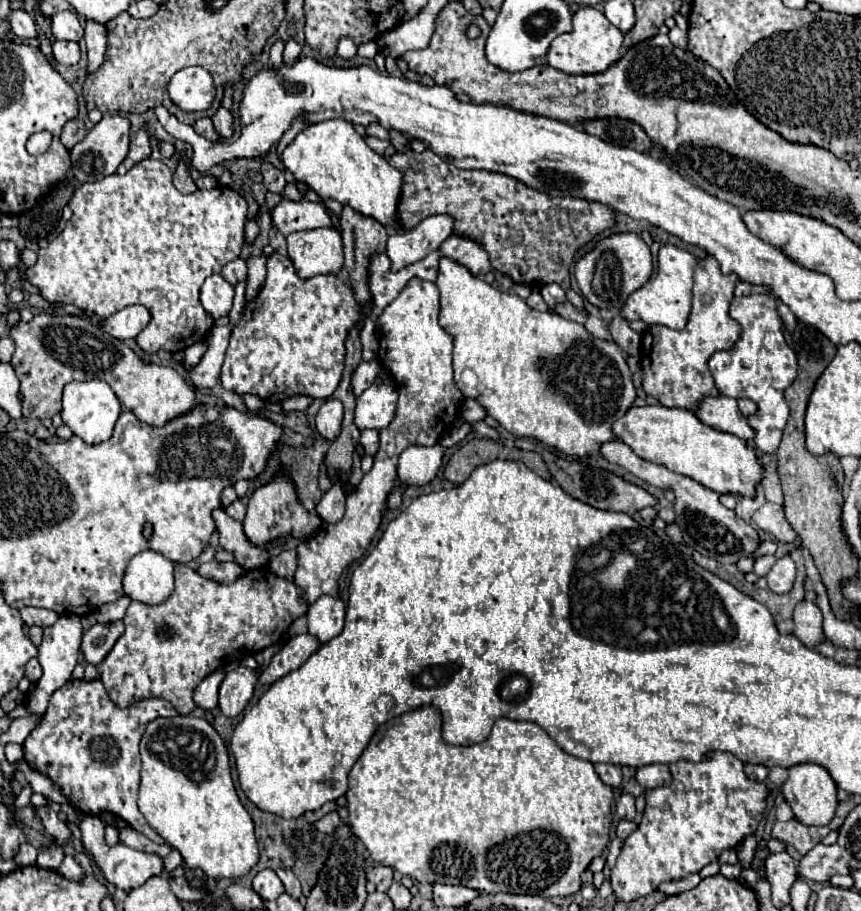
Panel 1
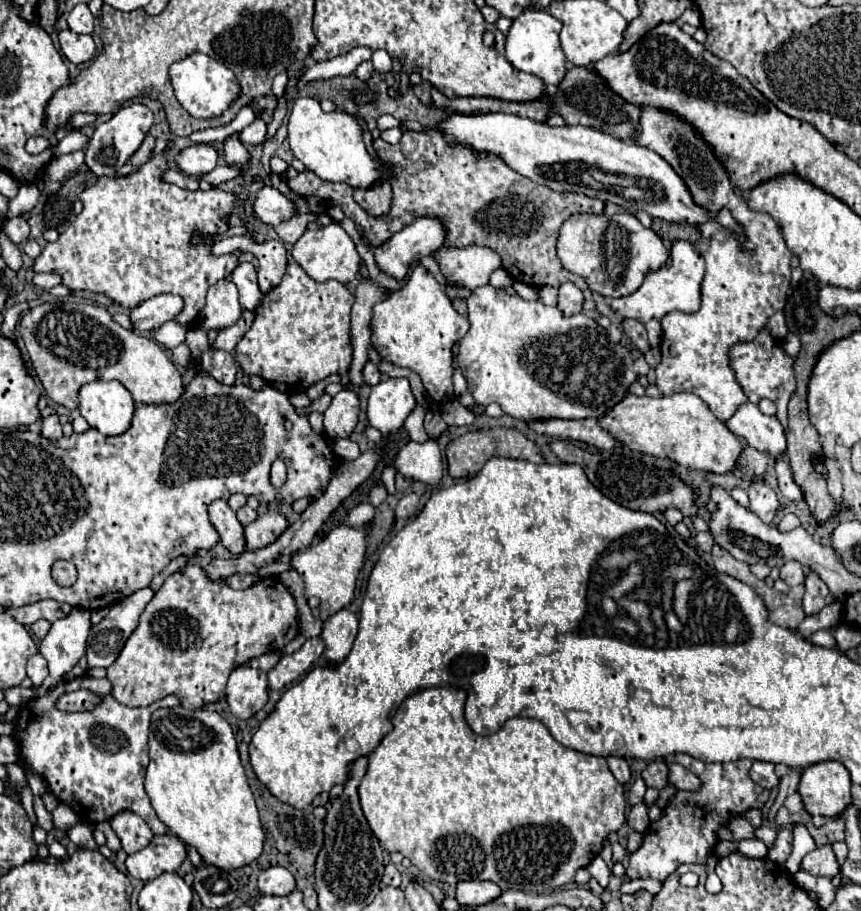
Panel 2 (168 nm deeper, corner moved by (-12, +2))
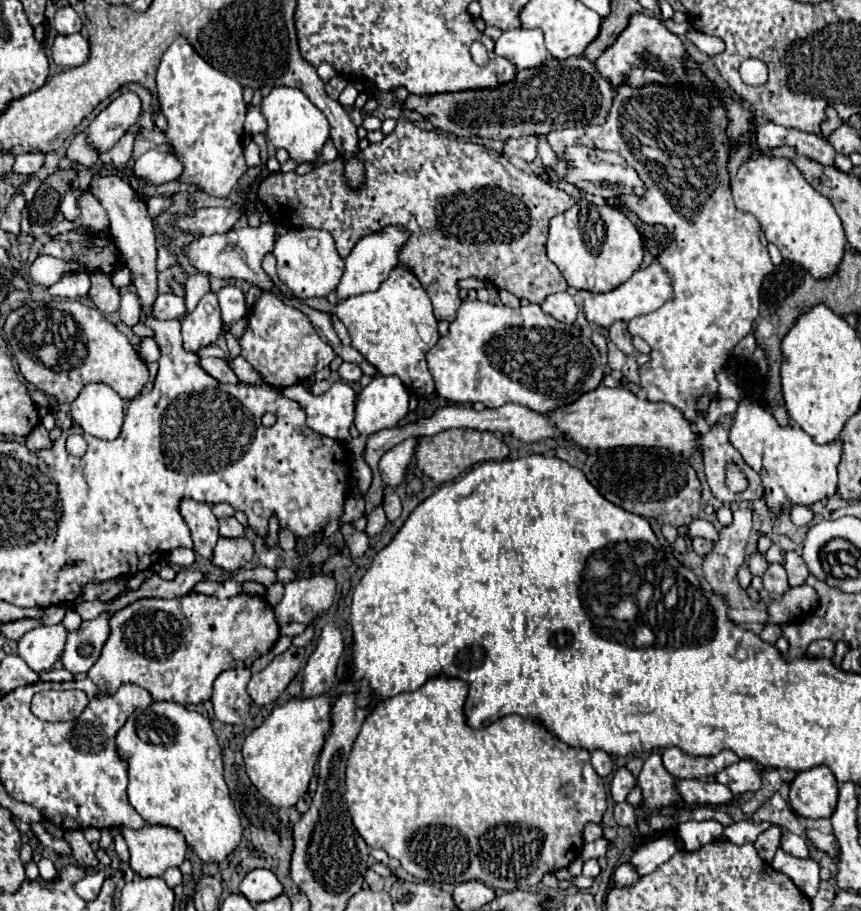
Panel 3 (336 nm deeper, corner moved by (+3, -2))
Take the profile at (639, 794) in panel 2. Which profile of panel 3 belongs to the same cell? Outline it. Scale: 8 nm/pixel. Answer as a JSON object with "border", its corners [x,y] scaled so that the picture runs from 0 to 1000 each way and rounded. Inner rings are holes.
{"border":[[[720,842],[720,844],[713,849],[711,862],[708,862],[711,877],[713,877],[715,881],[722,881],[722,879],[727,877],[727,873],[734,868],[736,862],[739,862],[739,853],[736,853],[727,842]]]}

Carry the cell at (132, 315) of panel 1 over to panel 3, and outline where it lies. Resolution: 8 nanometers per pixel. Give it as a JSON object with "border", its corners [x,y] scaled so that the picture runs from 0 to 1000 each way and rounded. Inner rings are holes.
{"border":[[[195,322],[195,324],[184,324],[184,328],[179,330],[179,339],[177,339],[177,346],[181,350],[207,350],[216,344],[216,333],[214,333],[214,326],[207,326],[202,322]]]}

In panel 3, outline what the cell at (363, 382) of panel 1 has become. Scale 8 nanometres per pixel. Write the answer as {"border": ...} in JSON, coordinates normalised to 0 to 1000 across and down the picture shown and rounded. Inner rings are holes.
{"border":[[[402,396],[395,401],[393,409],[395,409],[395,414],[397,414],[400,418],[404,418],[404,420],[418,418],[418,414],[420,414],[420,407],[418,407],[418,403],[416,403],[416,401],[411,401],[411,398],[402,398]]]}

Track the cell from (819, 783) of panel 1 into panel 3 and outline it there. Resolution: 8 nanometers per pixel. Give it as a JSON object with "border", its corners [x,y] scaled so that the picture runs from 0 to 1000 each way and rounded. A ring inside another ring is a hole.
{"border":[[[950,840],[927,849],[918,862],[920,888],[938,899],[964,897],[971,888],[971,877],[971,853],[959,840]]]}

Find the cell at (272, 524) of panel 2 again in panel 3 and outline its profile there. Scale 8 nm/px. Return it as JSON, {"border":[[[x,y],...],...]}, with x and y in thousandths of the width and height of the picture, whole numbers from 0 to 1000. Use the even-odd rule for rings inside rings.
{"border":[[[253,592],[246,609],[246,620],[274,629],[281,625],[295,609],[295,600],[288,592]]]}

